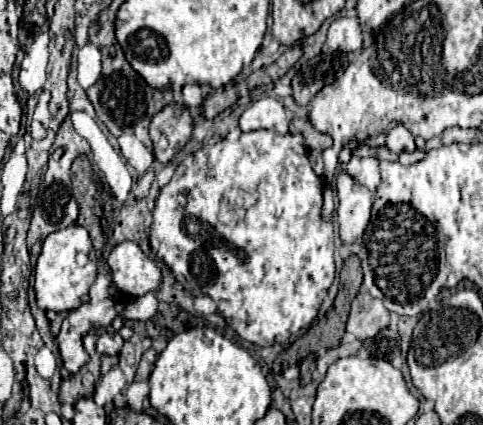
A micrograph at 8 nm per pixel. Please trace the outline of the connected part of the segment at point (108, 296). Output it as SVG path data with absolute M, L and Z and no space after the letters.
M98 275L96 281L92 283L90 287L90 301L88 303L82 303L78 309L70 311L68 317L62 321L62 327L60 327L60 333L56 337L58 341L58 349L60 349L60 357L62 357L62 365L68 373L78 373L80 367L88 361L88 353L82 345L82 339L86 333L90 333L90 329L94 327L100 327L100 329L106 329L108 325L112 323L115 317L117 317L124 309L124 303L120 299L120 293L118 289L114 287L110 275Z

